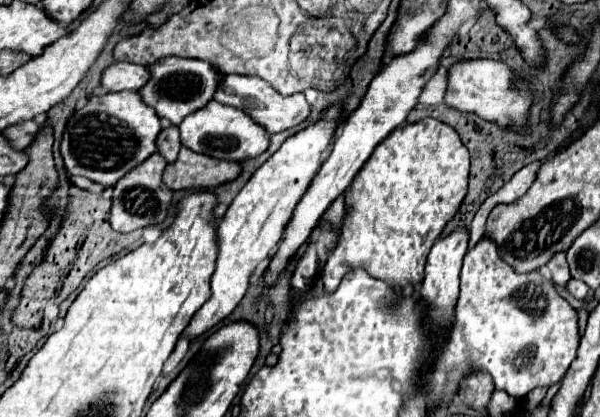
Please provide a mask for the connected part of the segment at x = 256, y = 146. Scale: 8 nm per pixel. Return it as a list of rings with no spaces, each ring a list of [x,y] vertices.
[[[210,101],[204,109],[190,113],[180,123],[180,139],[186,147],[194,149],[196,153],[206,153],[210,157],[228,161],[244,161],[248,157],[256,157],[268,147],[268,133],[260,125],[256,125],[240,109],[226,107],[218,101]]]

